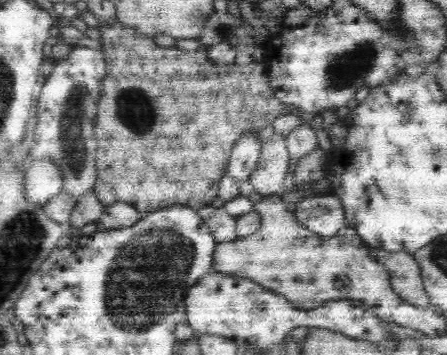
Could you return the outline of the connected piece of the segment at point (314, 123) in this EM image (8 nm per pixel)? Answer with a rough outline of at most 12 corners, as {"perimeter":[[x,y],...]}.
{"perimeter":[[100,21],[96,185],[152,213],[218,195],[298,113],[266,67]]}

